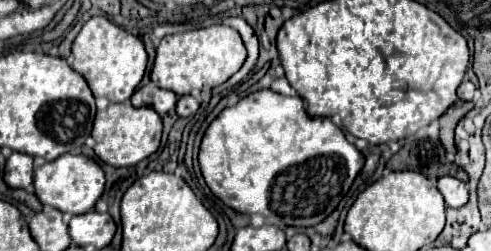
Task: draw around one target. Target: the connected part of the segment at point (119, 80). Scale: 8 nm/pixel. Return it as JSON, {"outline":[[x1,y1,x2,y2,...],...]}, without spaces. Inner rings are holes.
{"outline":[[92,16,82,30,78,32,72,44,72,68,82,74,92,90,92,94,104,96,110,102,126,102,134,94,136,86,140,84,144,70,146,70,146,50,140,38,128,34,114,22,104,16]]}

